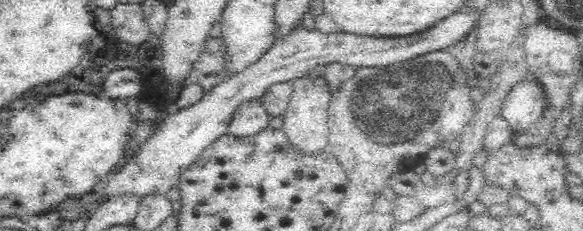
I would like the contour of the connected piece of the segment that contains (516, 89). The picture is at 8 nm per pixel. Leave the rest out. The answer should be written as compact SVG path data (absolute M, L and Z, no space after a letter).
M525 75L505 96L500 111L511 124L511 129L522 130L541 117L546 104L544 86Z

